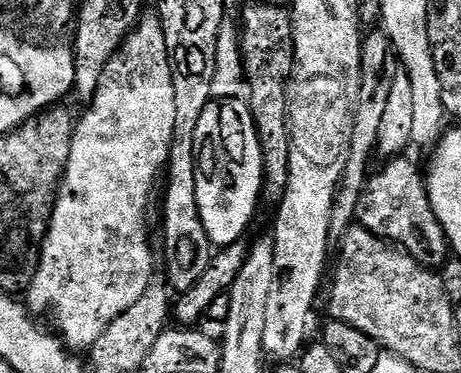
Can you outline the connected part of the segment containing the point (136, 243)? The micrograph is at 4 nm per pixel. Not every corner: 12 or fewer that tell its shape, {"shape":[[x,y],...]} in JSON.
{"shape":[[144,16],[101,72],[25,300],[87,352],[153,284],[177,96]]}

